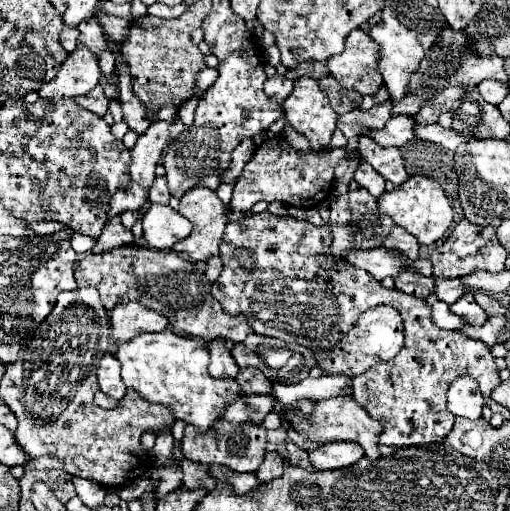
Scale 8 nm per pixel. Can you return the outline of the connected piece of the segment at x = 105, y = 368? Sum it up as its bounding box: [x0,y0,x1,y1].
[97,353,127,400]

